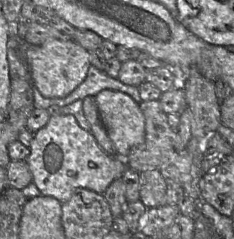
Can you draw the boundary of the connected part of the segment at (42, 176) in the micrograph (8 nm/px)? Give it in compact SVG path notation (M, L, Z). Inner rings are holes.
M71 114L52 115L47 124L34 133L29 148L30 154L25 162L31 171L33 183L42 195L52 196L61 203L68 201L77 188L103 194L128 168L123 158L106 153L91 131L83 129Z

